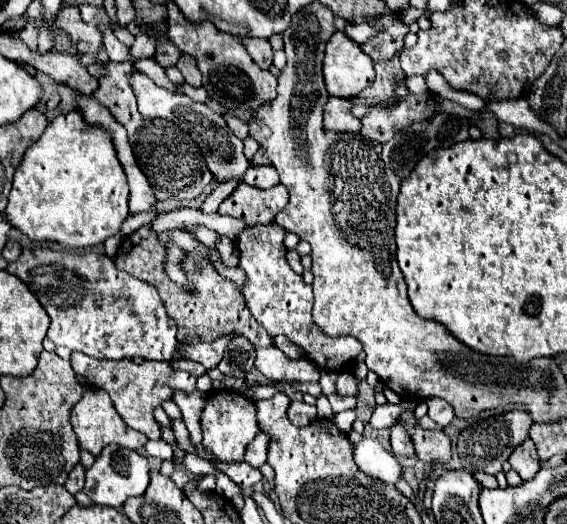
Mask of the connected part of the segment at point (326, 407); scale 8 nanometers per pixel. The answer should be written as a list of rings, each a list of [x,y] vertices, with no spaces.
[[[321,394],[319,398],[317,398],[317,402],[315,402],[315,406],[317,406],[317,416],[319,418],[327,418],[327,420],[333,420],[333,410],[331,410],[331,404],[329,404],[329,400],[327,400],[327,396],[325,394]]]

